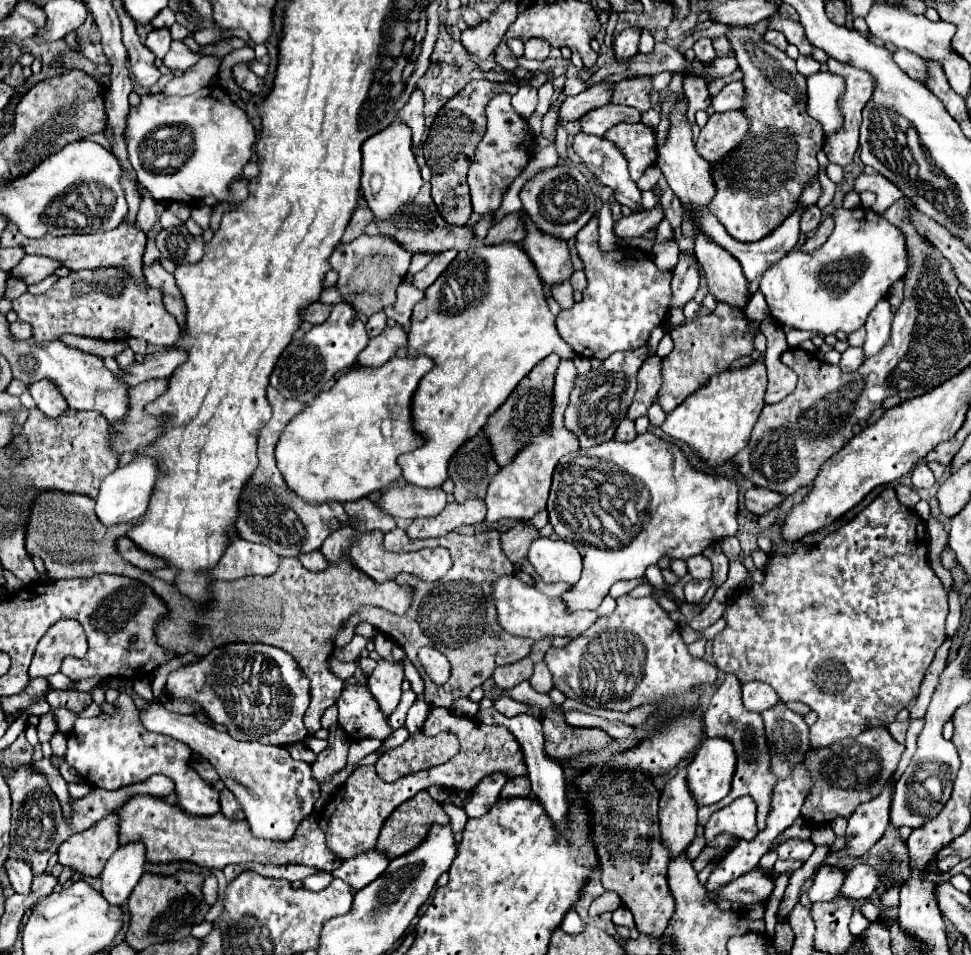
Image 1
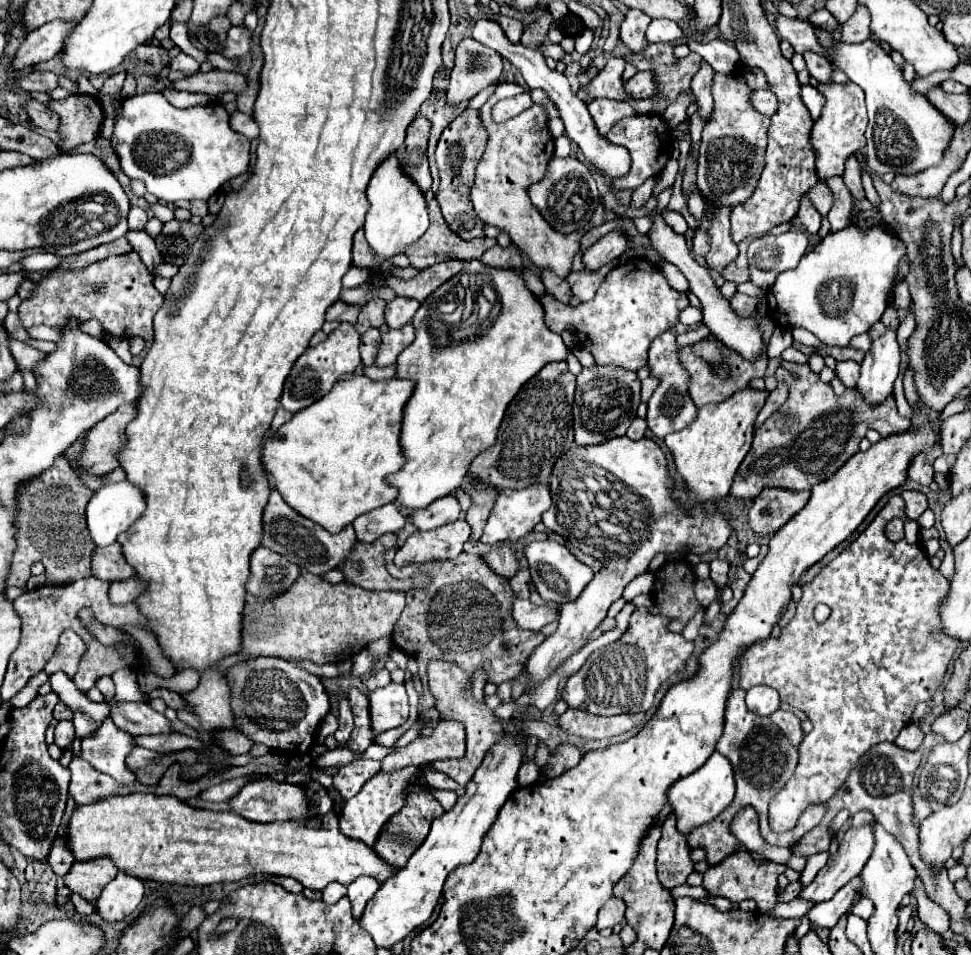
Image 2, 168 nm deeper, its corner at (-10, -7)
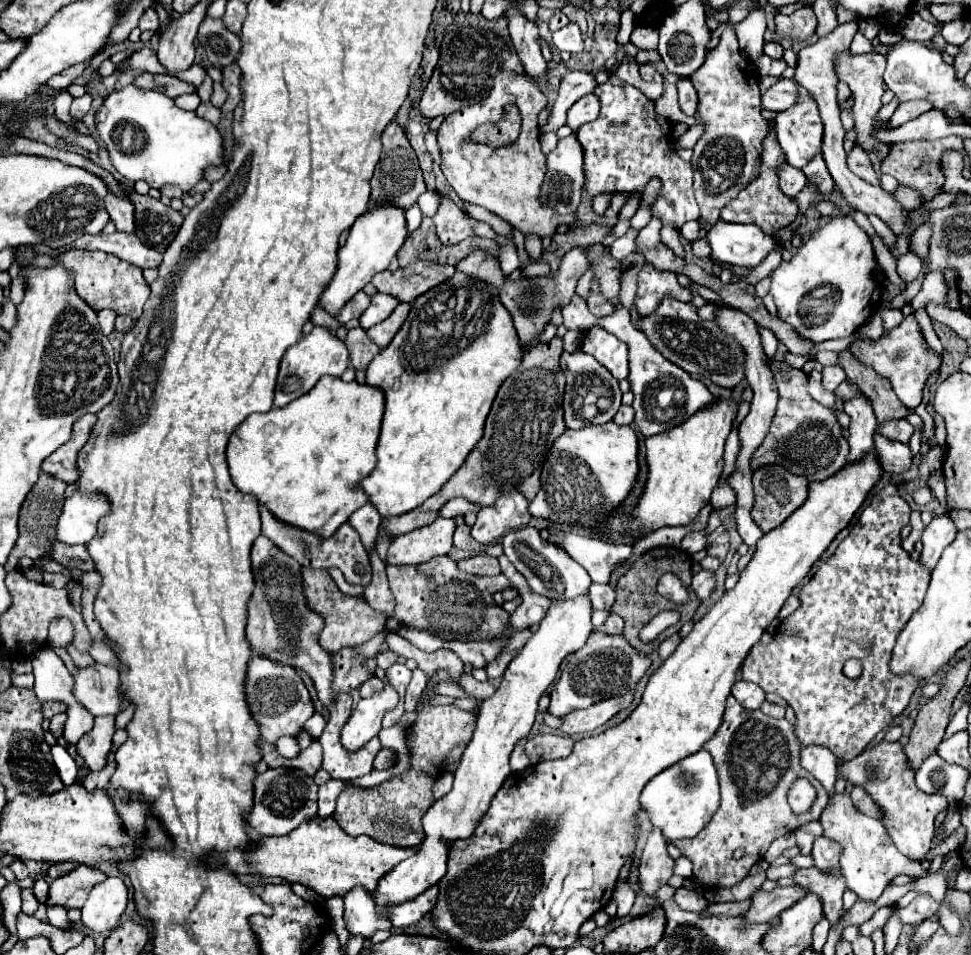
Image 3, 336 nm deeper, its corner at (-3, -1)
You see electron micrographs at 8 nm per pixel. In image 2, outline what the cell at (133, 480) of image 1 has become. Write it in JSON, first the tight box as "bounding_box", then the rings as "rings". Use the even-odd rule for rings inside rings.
{"bounding_box":[85,481,145,547],"rings":[[[129,481],[103,485],[101,489],[93,491],[89,505],[85,507],[85,521],[87,521],[91,541],[95,543],[95,547],[107,547],[107,545],[115,543],[117,535],[123,533],[137,517],[141,517],[143,511],[145,511],[145,497]]]}

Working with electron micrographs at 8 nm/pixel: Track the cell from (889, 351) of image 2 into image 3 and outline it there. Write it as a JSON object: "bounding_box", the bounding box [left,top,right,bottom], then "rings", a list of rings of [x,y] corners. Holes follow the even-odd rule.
{"bounding_box":[844,393,876,461],"rings":[[[858,393],[852,399],[844,403],[844,411],[852,417],[850,423],[850,455],[848,461],[858,461],[864,453],[874,449],[874,433],[876,433],[876,415],[872,409],[872,401],[864,395]]]}

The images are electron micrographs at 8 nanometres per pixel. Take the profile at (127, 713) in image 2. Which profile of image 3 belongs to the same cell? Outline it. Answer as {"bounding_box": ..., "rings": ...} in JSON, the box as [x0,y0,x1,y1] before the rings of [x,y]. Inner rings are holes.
{"bounding_box":[74,663,122,715],"rings":[[[96,663],[88,669],[78,669],[74,675],[74,697],[92,715],[118,715],[122,711],[122,689],[118,671]]]}

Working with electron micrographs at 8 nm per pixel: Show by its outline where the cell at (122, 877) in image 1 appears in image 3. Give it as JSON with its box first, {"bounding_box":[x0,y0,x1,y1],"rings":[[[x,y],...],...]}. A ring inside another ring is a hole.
{"bounding_box":[82,877,128,933],"rings":[[[108,877],[90,891],[90,897],[82,907],[82,923],[96,933],[108,933],[118,925],[126,905],[128,887],[120,877]]]}

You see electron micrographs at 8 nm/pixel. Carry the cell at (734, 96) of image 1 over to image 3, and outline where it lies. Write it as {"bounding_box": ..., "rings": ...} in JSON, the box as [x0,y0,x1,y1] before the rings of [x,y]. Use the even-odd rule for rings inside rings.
{"bounding_box":[762,79,798,113],"rings":[[[792,79],[778,81],[768,91],[764,91],[762,109],[764,111],[772,111],[772,113],[786,111],[790,105],[794,105],[796,95],[798,95],[798,91],[796,91],[796,85],[794,85]]]}

